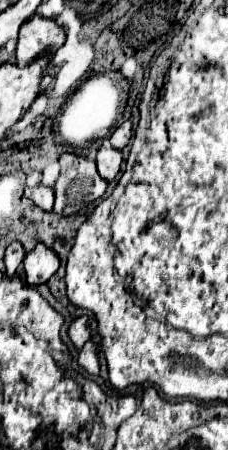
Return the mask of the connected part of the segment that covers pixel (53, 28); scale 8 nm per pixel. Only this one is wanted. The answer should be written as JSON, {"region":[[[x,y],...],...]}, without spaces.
{"region":[[[45,17],[29,19],[19,31],[17,41],[17,63],[31,65],[31,61],[41,55],[55,55],[55,51],[65,43],[65,31],[55,21]]]}

